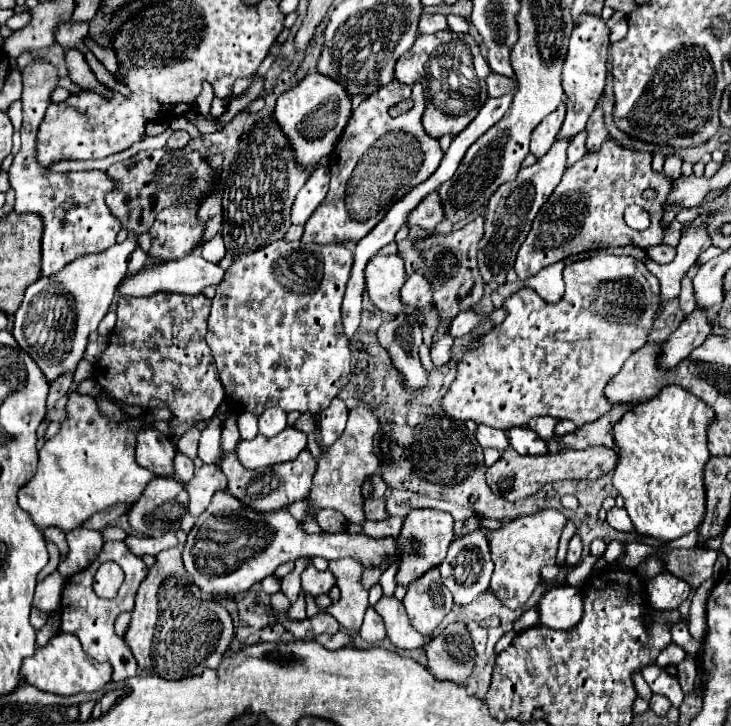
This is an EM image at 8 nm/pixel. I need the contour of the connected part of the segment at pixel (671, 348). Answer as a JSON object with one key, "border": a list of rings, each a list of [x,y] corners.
{"border":[[[697,308],[691,312],[691,316],[687,316],[677,330],[669,336],[669,340],[663,344],[663,352],[661,352],[661,366],[663,368],[673,368],[675,364],[679,364],[679,360],[687,358],[687,354],[691,354],[691,350],[695,350],[695,346],[703,344],[705,338],[711,334],[713,324],[709,320],[707,310]]]}

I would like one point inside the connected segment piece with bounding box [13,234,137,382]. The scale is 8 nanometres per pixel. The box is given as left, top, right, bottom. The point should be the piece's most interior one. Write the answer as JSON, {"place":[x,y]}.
{"place":[57,314]}

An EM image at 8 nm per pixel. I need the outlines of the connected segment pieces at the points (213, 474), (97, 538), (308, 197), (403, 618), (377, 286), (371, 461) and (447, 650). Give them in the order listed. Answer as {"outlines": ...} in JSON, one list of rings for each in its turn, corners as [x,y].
{"outlines":[[[[201,466],[199,470],[195,470],[195,476],[191,482],[185,484],[187,492],[189,492],[189,512],[191,516],[201,516],[203,510],[207,510],[211,496],[219,490],[219,488],[227,488],[227,478],[223,474],[223,470],[219,466]]],[[[77,528],[67,534],[67,542],[69,542],[67,560],[63,560],[57,566],[57,572],[63,578],[71,578],[75,572],[87,568],[87,564],[91,564],[91,560],[95,560],[95,556],[103,548],[103,538],[99,530]]],[[[325,164],[315,168],[307,184],[299,190],[299,196],[295,198],[295,204],[291,208],[291,224],[303,226],[315,212],[315,208],[323,202],[327,190],[329,190],[329,166]]],[[[383,596],[375,604],[375,610],[385,620],[387,638],[391,640],[391,644],[395,648],[417,650],[417,648],[421,648],[425,644],[425,638],[419,632],[415,632],[415,628],[411,628],[409,620],[407,620],[407,612],[405,612],[403,604],[397,598]]],[[[399,254],[391,256],[373,256],[365,268],[365,284],[371,302],[381,310],[393,316],[407,314],[413,316],[423,327],[424,316],[422,311],[414,307],[401,304],[399,290],[405,284],[405,262]]],[[[361,402],[349,412],[349,422],[345,432],[339,436],[339,440],[319,456],[317,472],[313,476],[313,484],[307,496],[307,502],[311,506],[311,514],[305,514],[305,518],[299,522],[301,528],[307,534],[321,534],[321,526],[315,522],[315,512],[321,509],[334,509],[346,515],[348,521],[360,523],[365,521],[363,512],[363,496],[361,486],[363,482],[375,474],[379,466],[379,458],[375,456],[375,434],[379,430],[379,418],[373,414],[371,406]]],[[[463,622],[449,624],[425,646],[427,668],[437,680],[463,684],[475,666],[473,640]]]]}

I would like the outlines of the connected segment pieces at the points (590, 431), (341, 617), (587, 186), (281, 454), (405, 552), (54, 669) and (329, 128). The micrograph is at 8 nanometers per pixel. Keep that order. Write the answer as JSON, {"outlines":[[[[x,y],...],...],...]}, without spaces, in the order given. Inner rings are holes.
{"outlines":[[[[615,406],[607,416],[599,418],[595,424],[587,424],[583,428],[577,428],[573,434],[557,436],[555,440],[563,448],[575,448],[575,450],[585,450],[591,446],[605,446],[605,448],[615,448],[613,440],[613,426],[615,422],[627,412],[627,406]]],[[[353,558],[331,560],[329,570],[337,576],[337,586],[341,590],[341,600],[335,606],[329,606],[325,612],[331,612],[345,630],[359,630],[365,610],[369,608],[367,590],[361,586],[363,566]]],[[[607,138],[599,150],[587,152],[583,160],[567,168],[555,192],[547,198],[543,208],[537,212],[533,226],[521,244],[515,260],[515,272],[519,280],[535,276],[541,268],[561,262],[573,254],[605,250],[611,246],[637,246],[653,248],[663,242],[663,206],[673,188],[673,182],[651,168],[653,152],[641,152],[617,144]],[[655,188],[657,198],[645,200],[643,190]],[[639,204],[651,216],[651,226],[647,230],[633,230],[625,224],[623,212],[627,206]]],[[[287,426],[273,438],[257,434],[253,440],[241,440],[237,444],[237,456],[245,468],[255,470],[295,460],[303,448],[307,448],[307,436]]],[[[411,510],[403,522],[399,536],[397,536],[397,548],[399,548],[397,584],[409,586],[417,578],[421,578],[427,570],[439,566],[447,554],[451,540],[453,540],[453,516],[451,514],[441,512],[441,510]]],[[[59,632],[49,640],[47,646],[37,648],[31,658],[27,658],[21,666],[21,676],[27,684],[43,690],[43,692],[55,692],[59,696],[71,696],[71,694],[91,694],[103,688],[107,682],[111,682],[111,664],[91,660],[81,648],[81,642],[77,636]]],[[[313,72],[307,74],[297,86],[283,92],[277,98],[273,116],[281,128],[281,132],[287,136],[287,142],[291,144],[295,162],[303,168],[315,166],[321,158],[329,156],[343,134],[343,128],[347,126],[347,118],[351,114],[351,100],[335,80],[327,80],[327,76]]]]}

